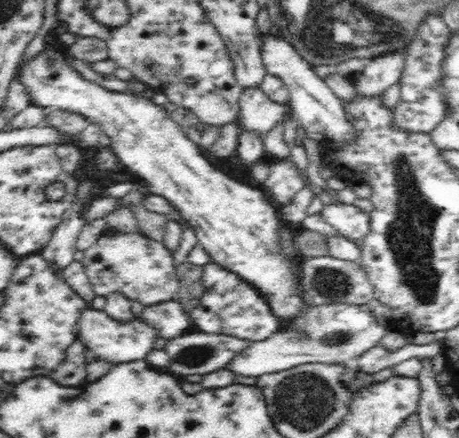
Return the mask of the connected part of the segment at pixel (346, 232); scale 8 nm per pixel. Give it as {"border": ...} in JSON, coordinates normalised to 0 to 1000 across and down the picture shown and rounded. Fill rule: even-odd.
{"border":[[[723,463],[699,479],[706,502],[721,511],[754,546],[776,550],[793,543],[806,521],[806,486],[754,463]]]}

